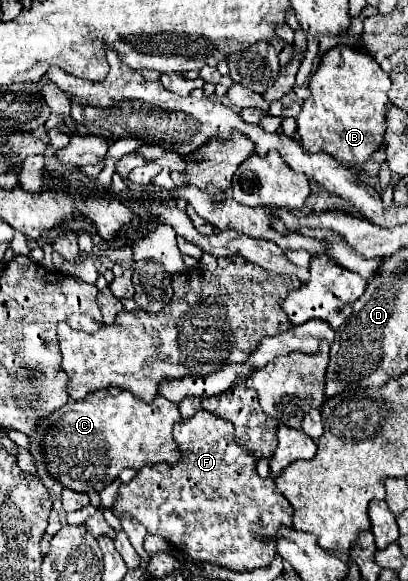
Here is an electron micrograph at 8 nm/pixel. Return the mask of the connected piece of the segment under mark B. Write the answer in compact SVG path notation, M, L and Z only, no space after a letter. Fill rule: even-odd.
M339 43L323 53L319 67L309 81L311 95L297 115L297 131L305 151L325 151L343 165L365 163L383 141L389 87L389 75L363 47Z

